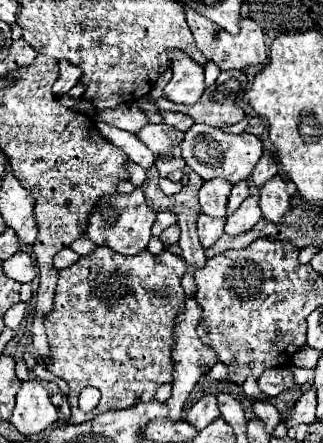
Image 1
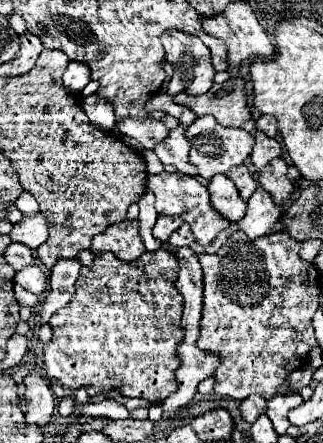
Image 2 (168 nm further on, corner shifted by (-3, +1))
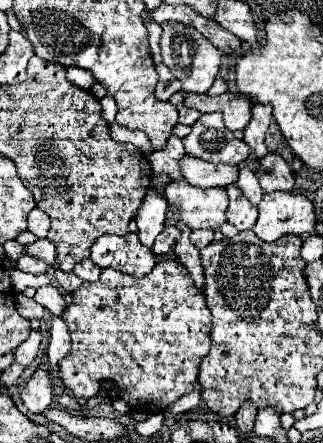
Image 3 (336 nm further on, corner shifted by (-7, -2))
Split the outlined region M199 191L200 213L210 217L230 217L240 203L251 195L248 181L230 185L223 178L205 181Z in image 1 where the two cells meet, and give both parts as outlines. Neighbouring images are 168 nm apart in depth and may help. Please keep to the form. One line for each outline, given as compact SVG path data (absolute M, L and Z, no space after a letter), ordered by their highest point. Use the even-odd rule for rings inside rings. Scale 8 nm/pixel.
M215 178L204 182L198 192L200 213L210 217L225 217L227 202L232 191L232 185L223 178Z
M242 181L232 185L231 194L229 194L228 202L227 202L227 215L226 217L230 217L233 212L236 211L238 207L240 207L240 203L243 202L245 198L250 196L250 187L248 181Z

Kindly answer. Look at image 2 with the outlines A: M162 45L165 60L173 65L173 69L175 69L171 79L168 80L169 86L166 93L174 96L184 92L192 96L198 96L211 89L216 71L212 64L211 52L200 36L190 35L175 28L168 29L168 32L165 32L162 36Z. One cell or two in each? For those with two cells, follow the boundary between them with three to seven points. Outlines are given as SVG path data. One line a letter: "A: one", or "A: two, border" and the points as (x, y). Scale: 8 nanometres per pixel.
A: one

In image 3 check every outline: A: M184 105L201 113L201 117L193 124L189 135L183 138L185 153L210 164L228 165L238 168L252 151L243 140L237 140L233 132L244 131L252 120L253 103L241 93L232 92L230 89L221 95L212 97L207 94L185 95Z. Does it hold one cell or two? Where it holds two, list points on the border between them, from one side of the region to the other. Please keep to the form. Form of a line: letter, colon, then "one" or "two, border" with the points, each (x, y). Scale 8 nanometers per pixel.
A: two, border (202, 115), (205, 112), (217, 111), (222, 117), (224, 125), (232, 132)

